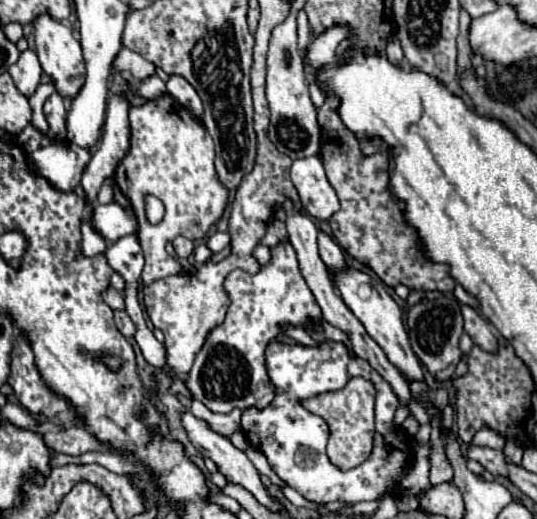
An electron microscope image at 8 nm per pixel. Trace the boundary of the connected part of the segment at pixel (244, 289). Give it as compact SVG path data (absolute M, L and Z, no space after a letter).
M290 242L272 248L272 262L262 266L258 274L246 276L242 270L230 272L224 282L230 296L230 308L224 324L210 332L206 344L196 354L194 366L188 372L184 384L194 398L198 398L212 412L228 414L232 408L266 408L274 398L274 386L268 382L264 366L264 350L270 340L282 334L286 322L294 326L310 324L310 318L320 320L322 310L316 304L314 294L306 286L296 252Z

